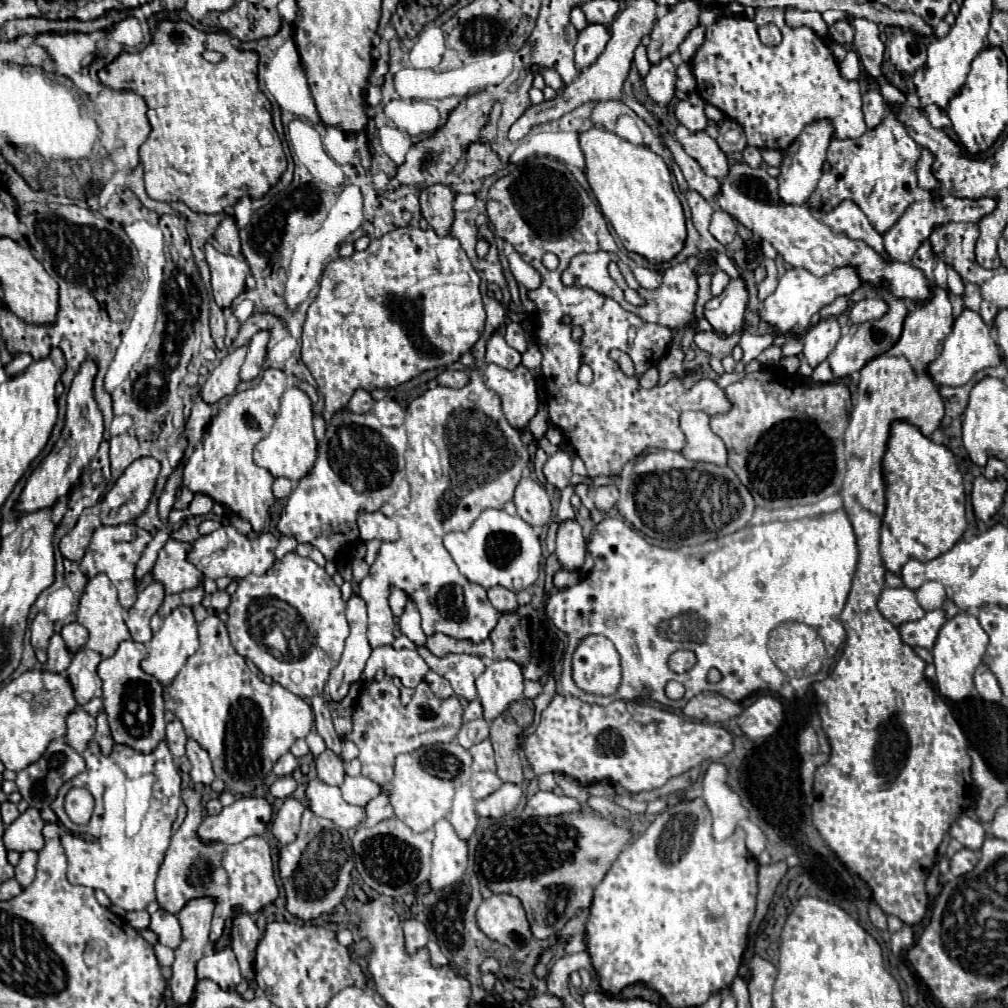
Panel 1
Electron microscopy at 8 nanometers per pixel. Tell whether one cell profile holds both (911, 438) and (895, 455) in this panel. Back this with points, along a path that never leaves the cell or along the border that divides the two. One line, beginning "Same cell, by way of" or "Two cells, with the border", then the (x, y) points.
Same cell, by way of (897, 440)

